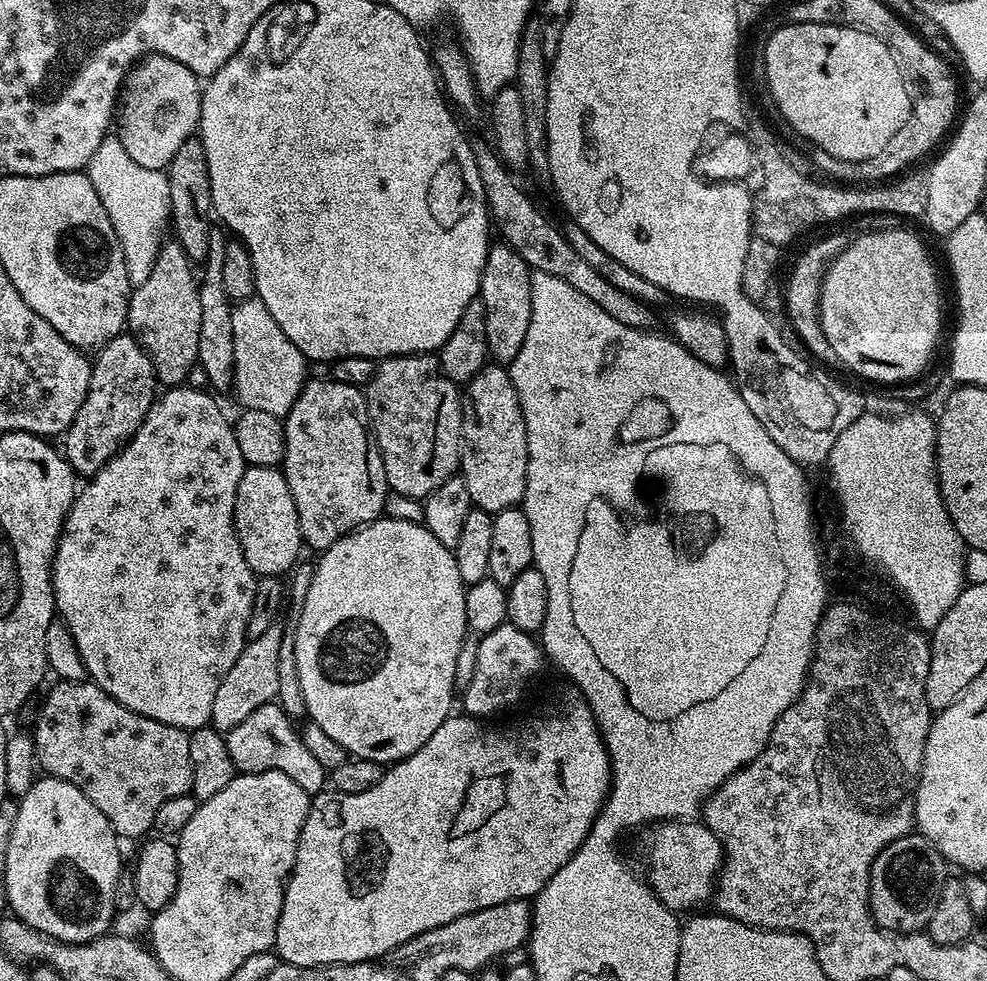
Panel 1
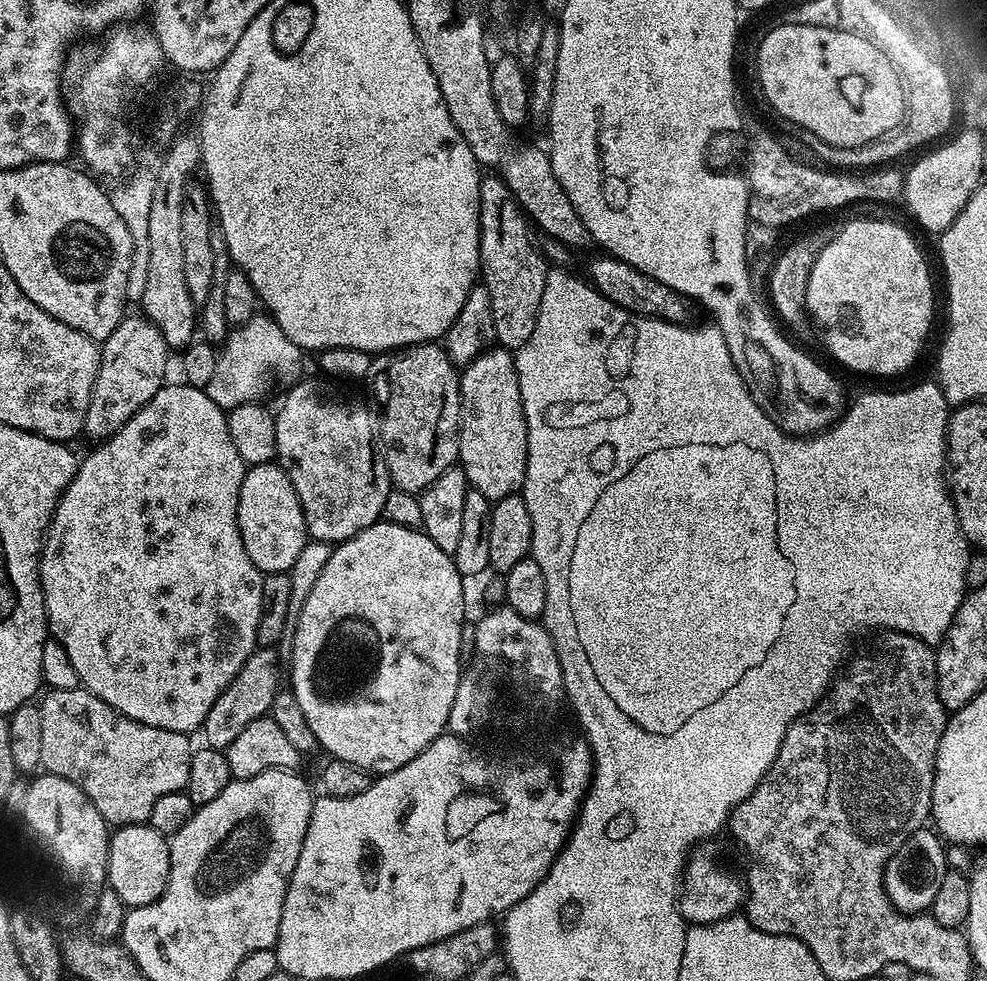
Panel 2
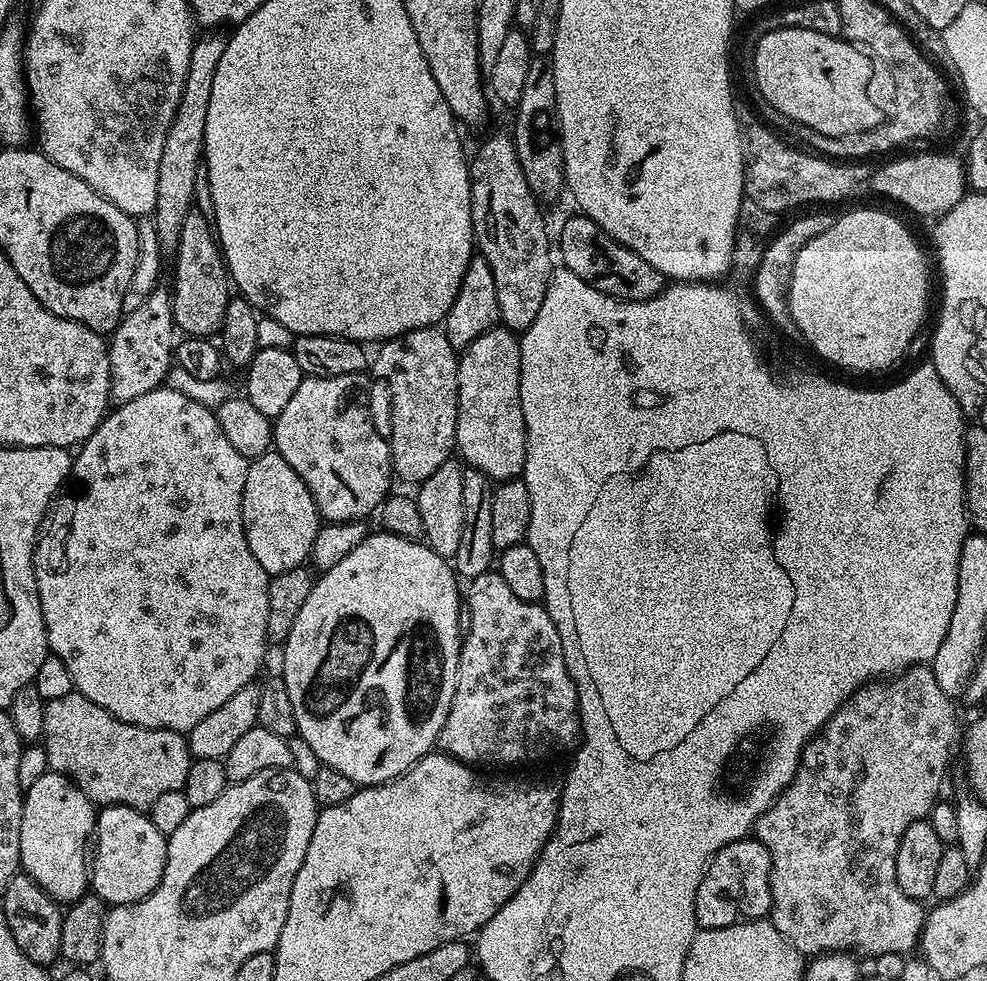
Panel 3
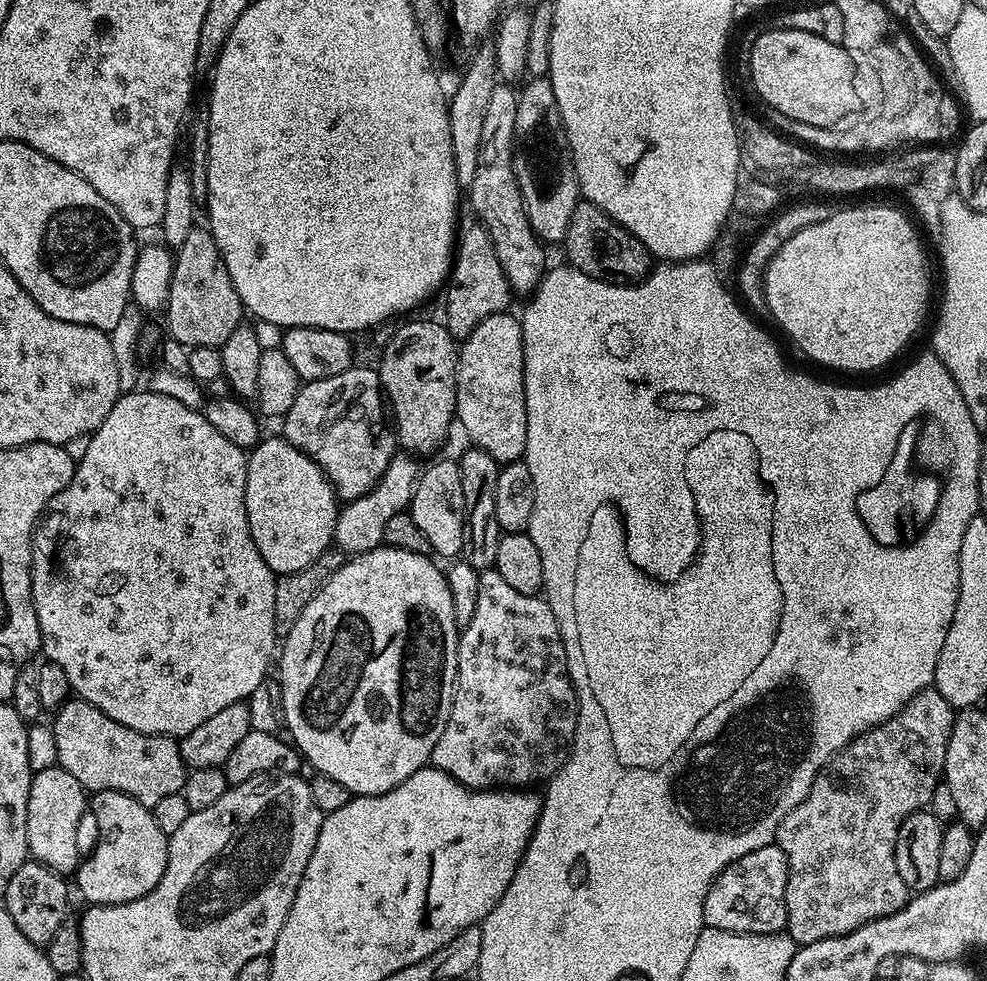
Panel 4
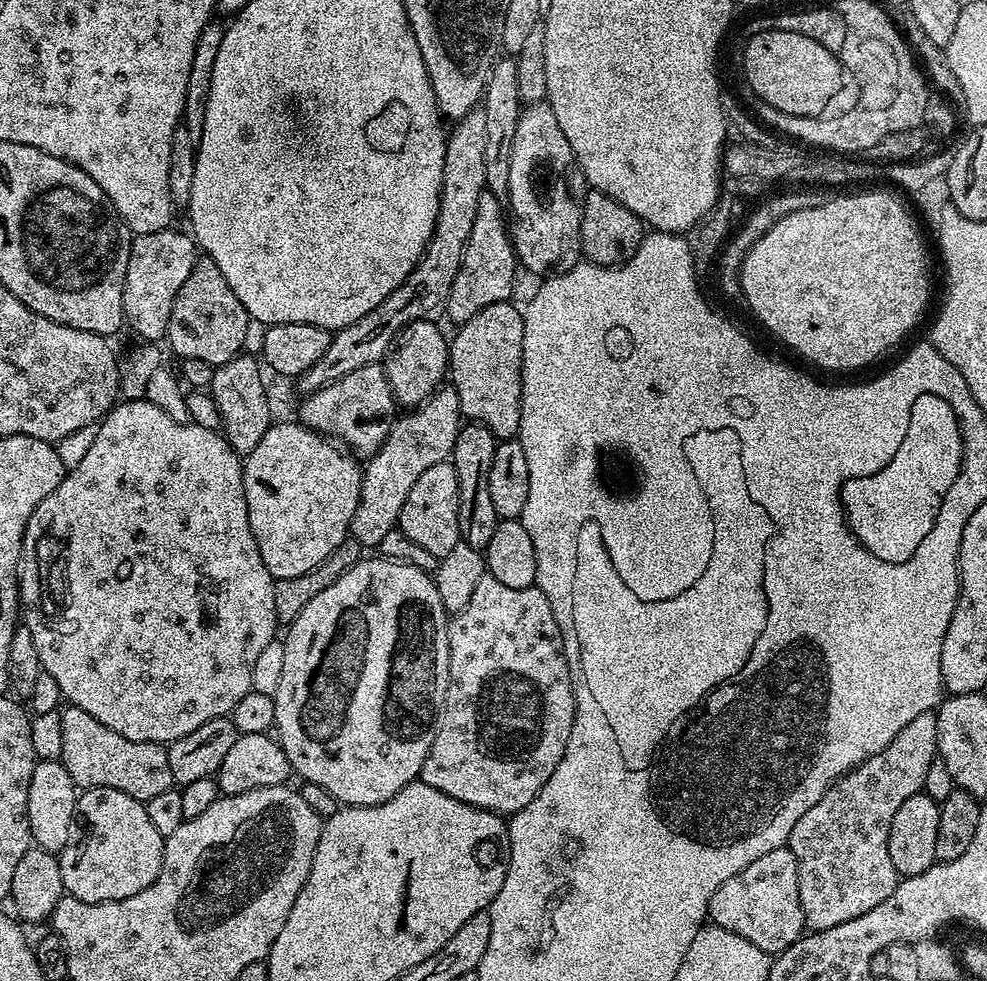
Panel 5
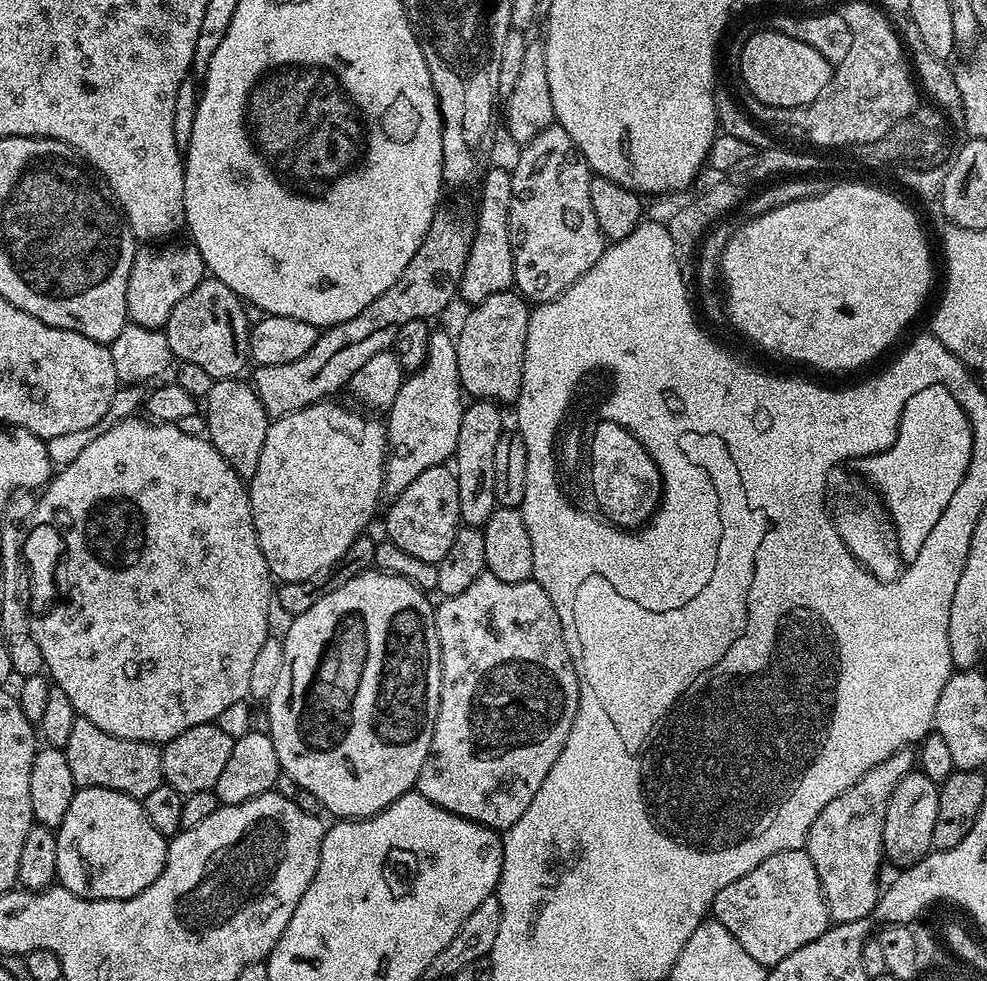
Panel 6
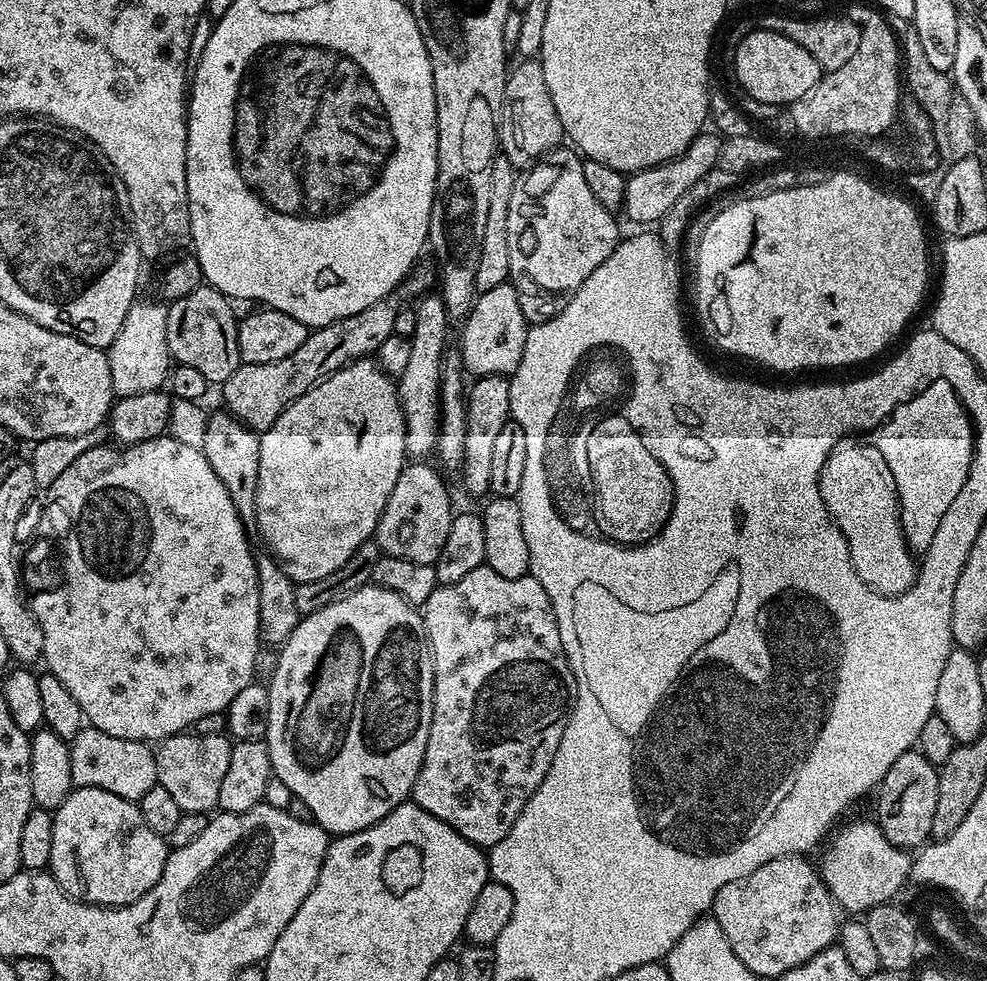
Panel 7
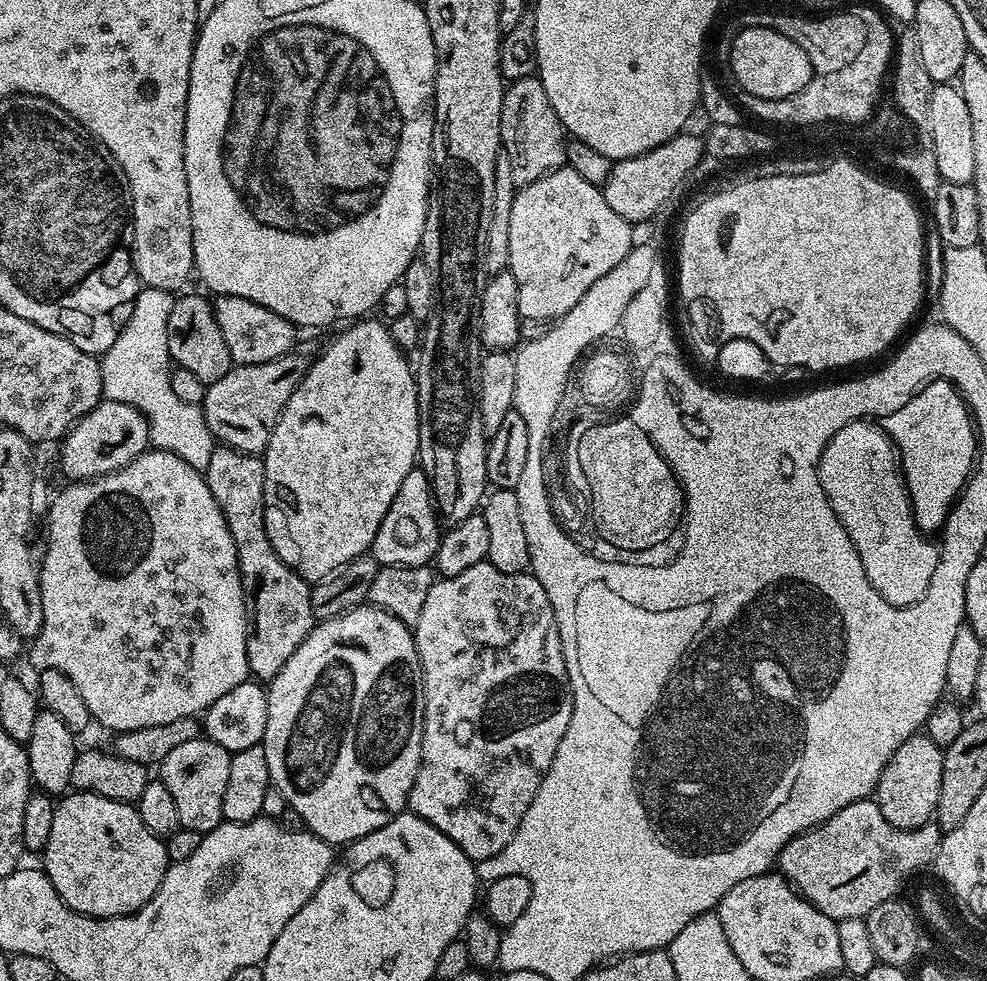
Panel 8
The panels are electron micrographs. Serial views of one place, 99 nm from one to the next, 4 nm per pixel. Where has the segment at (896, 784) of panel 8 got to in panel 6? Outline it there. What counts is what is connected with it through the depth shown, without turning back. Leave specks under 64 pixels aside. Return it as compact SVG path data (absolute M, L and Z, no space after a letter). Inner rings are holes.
M913 770L894 786L894 794L890 794L890 802L886 806L886 818L882 826L882 842L887 863L897 864L903 870L922 862L929 852L933 851L934 818L938 818L938 784L931 781L922 771Z

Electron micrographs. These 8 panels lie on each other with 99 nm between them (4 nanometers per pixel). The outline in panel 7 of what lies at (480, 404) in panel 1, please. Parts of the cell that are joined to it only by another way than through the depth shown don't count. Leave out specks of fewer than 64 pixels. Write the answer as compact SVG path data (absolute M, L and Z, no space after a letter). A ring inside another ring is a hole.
M511 282L494 286L494 290L479 293L462 321L462 327L464 329L460 332L458 351L464 359L465 369L473 377L508 378L518 370L518 362L522 362L522 350L526 346L530 321L524 317L516 287Z

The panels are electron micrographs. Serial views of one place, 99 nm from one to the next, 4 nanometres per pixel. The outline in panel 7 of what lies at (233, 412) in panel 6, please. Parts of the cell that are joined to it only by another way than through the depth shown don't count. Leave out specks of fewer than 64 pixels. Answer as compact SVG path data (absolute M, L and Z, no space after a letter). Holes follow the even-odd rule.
M227 410L212 412L208 417L206 438L203 453L206 462L214 469L214 474L222 478L222 486L230 493L238 514L245 525L252 526L256 522L256 499L258 498L258 450L261 433L247 428L239 418Z

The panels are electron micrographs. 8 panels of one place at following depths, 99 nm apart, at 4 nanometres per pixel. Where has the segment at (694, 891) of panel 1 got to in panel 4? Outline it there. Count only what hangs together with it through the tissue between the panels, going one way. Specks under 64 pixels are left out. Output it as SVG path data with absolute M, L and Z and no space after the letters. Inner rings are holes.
M773 842L762 850L750 850L726 866L716 876L704 895L704 923L707 927L727 932L779 932L785 931L786 878L788 863L779 844Z

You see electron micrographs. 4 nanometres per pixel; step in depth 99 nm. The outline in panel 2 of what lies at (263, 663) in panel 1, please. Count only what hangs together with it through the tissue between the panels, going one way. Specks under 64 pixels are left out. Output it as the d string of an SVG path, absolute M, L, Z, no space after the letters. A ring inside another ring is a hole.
M257 647L256 651L250 654L250 658L246 658L242 670L234 674L234 682L230 682L230 686L226 686L222 694L218 694L218 702L210 706L210 714L206 714L202 729L203 743L209 748L227 750L230 742L234 742L234 738L238 738L238 734L242 734L242 730L246 730L250 722L269 715L274 694L282 688L280 671L282 665L277 649Z

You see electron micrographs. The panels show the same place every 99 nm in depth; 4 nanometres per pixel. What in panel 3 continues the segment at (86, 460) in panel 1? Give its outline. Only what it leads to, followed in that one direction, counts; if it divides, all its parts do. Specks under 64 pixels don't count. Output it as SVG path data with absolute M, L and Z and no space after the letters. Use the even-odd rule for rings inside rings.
M158 286L138 306L120 317L120 324L110 333L108 357L110 358L110 393L117 405L142 398L150 390L161 387L168 376L168 367L174 364L174 349L178 343L178 329L172 317L172 294L167 287Z

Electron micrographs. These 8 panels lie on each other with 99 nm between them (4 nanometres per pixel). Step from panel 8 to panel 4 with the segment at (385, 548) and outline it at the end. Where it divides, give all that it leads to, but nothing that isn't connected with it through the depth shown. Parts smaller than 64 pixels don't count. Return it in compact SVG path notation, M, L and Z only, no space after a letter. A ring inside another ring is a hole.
M455 459L440 460L437 464L421 471L416 489L412 492L410 511L418 530L422 530L426 542L430 542L432 552L437 557L459 557L462 553L464 533L464 499L462 498L462 474Z

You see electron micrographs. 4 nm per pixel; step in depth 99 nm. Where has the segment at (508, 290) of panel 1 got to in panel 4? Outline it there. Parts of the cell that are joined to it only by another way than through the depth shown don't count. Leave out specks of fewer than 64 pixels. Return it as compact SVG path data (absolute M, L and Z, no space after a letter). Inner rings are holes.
M498 82L494 91L490 94L490 102L486 106L486 123L482 126L482 146L478 150L478 170L474 170L474 182L470 186L466 200L472 203L476 211L475 219L483 224L484 229L490 234L490 240L494 242L494 252L498 254L498 260L502 262L502 270L508 279L508 285L513 293L531 294L535 292L540 280L545 274L544 248L539 236L530 226L530 218L526 218L526 210L522 202L522 190L516 181L516 171L512 165L512 143L514 142L514 122L518 118L518 92L511 83Z

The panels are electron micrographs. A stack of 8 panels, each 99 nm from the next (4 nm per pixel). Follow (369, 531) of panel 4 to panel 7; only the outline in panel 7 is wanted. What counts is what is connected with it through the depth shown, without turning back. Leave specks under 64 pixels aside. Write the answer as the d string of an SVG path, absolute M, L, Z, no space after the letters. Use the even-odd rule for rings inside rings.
M425 294L415 301L414 334L410 337L410 359L406 370L398 378L400 405L406 422L408 456L428 458L435 453L440 433L440 367L449 347L450 317L444 300L438 294Z

